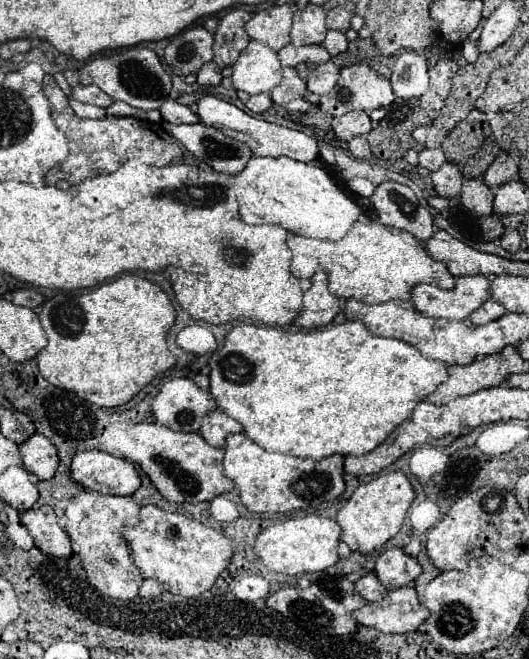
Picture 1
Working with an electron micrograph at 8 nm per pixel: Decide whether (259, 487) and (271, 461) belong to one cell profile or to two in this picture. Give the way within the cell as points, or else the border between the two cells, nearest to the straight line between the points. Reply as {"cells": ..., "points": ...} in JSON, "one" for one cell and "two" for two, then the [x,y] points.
{"cells":"one","points":[[261,473]]}

